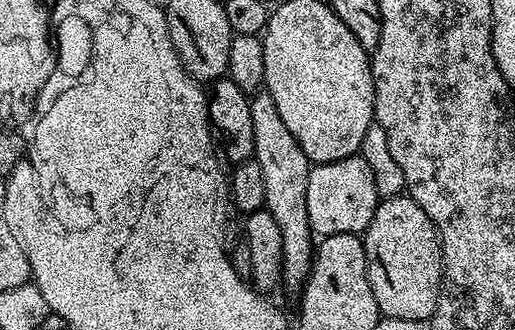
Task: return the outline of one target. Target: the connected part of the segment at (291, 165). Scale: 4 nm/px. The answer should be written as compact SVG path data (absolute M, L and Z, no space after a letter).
M260 91L250 100L250 119L254 119L254 160L262 167L262 180L266 186L264 208L274 215L278 231L282 231L283 284L299 290L308 280L314 256L314 234L306 215L306 183L310 162L302 151L298 139L290 135L274 99L267 91Z

